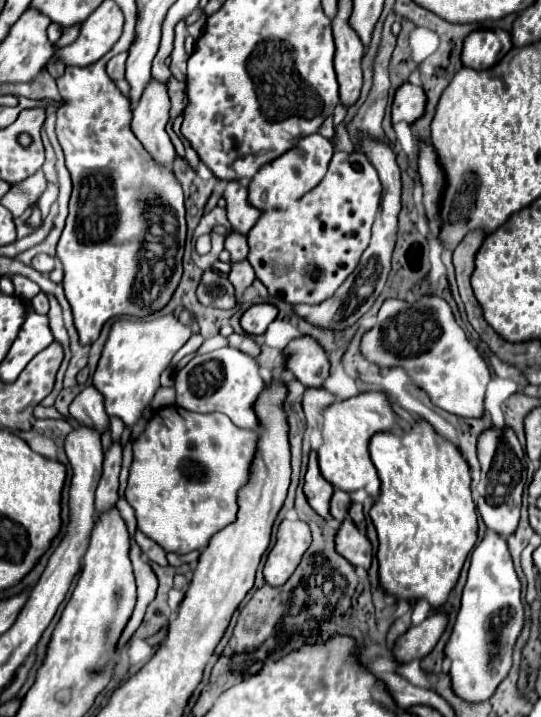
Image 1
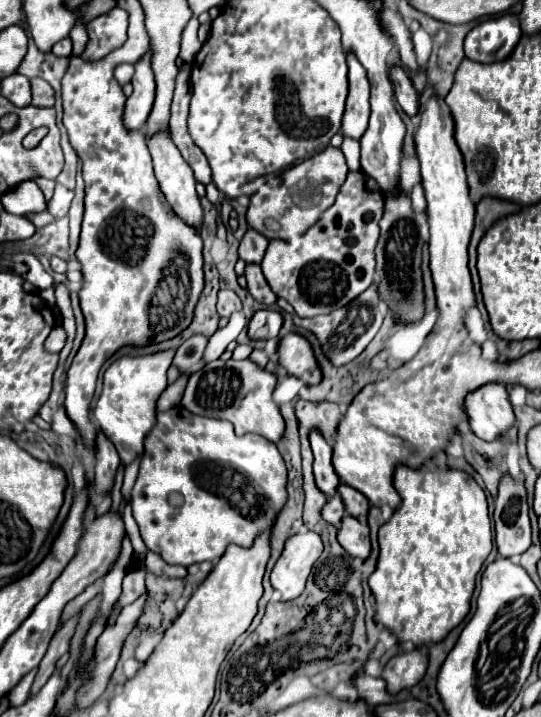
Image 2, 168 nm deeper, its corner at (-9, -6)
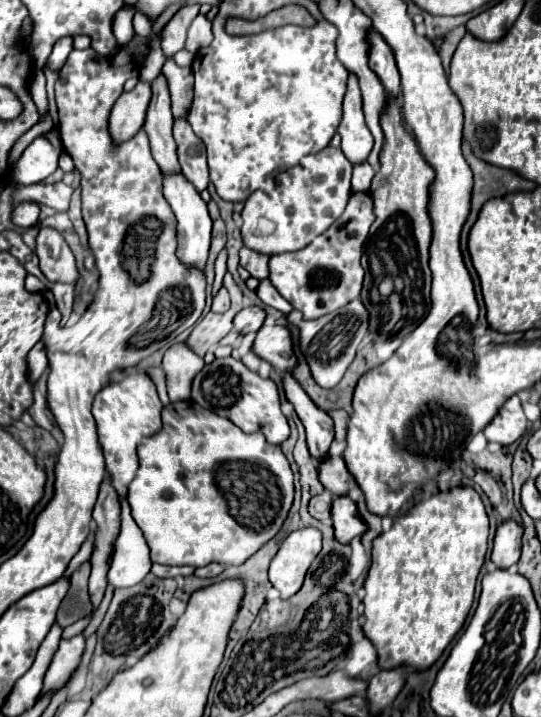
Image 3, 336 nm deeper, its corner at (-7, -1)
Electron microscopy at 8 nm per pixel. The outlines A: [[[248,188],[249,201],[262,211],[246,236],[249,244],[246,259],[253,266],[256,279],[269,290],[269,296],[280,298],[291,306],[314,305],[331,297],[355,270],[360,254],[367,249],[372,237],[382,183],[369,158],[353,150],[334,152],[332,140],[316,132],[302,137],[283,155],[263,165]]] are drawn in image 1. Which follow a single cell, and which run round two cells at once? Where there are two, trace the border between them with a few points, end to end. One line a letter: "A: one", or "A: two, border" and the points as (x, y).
A: two, border (333, 151), (325, 173), (315, 186), (283, 207), (266, 208), (262, 212)

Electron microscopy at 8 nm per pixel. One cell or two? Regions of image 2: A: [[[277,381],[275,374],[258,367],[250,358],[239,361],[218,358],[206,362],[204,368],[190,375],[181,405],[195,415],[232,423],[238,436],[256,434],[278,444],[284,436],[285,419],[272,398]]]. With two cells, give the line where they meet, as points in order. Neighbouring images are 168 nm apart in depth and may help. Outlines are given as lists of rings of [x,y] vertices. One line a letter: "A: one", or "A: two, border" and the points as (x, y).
A: one

